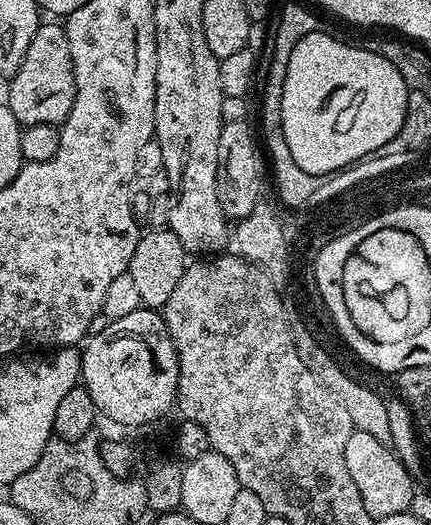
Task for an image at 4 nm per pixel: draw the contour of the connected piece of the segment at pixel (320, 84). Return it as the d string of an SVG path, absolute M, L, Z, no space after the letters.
M315 31L311 35L303 36L301 40L297 41L296 47L293 48L293 52L289 56L288 71L285 72L285 96L283 98L283 123L285 123L285 140L291 142L291 150L293 151L294 158L299 159L299 163L303 166L307 166L309 173L321 172L323 170L331 170L331 166L344 166L347 159L355 158L356 156L362 156L363 150L371 150L372 148L378 148L379 142L387 142L387 138L391 138L391 134L395 134L395 130L399 130L399 118L403 118L403 82L399 82L399 74L395 74L395 70L391 70L391 66L387 66L387 62L383 62L383 58L375 58L375 54L363 54L363 45L360 44L355 50L347 50L349 47L346 41L345 45L339 46L339 36L336 36L331 32Z

